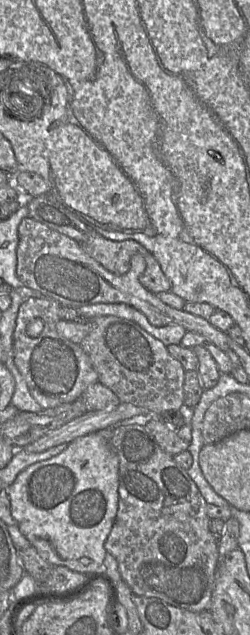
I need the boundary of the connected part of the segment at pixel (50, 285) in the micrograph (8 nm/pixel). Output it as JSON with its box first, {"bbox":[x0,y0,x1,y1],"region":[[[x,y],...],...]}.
{"bbox":[17,217,230,351],"region":[[[31,217],[22,219],[18,227],[18,237],[17,277],[24,286],[58,301],[62,307],[77,309],[91,304],[124,303],[141,311],[156,327],[181,325],[186,331],[205,336],[222,351],[230,349],[227,333],[212,326],[208,320],[200,316],[167,305],[140,283],[139,276],[146,269],[142,255],[133,255],[130,270],[124,275],[116,275],[90,257],[76,240],[50,229]]]}

